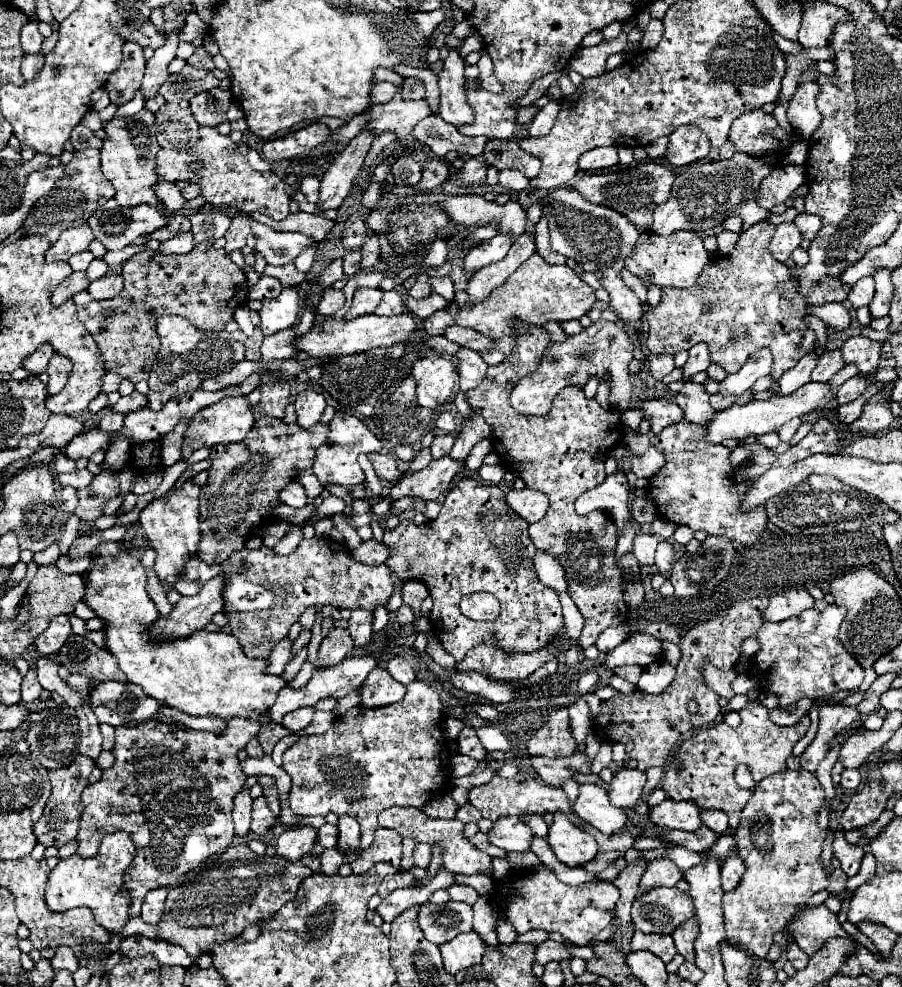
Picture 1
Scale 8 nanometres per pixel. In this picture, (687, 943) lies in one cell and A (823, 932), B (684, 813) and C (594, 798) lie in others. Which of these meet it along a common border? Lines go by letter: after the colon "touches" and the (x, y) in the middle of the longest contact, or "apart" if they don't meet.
A: apart
B: apart
C: apart

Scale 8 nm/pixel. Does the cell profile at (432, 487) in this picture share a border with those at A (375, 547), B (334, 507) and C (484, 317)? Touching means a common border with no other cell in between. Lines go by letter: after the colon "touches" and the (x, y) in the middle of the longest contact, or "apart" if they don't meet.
A: apart
B: apart
C: apart

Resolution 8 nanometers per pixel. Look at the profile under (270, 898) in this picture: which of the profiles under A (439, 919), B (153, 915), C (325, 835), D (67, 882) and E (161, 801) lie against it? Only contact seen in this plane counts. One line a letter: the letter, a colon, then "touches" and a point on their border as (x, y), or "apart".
A: apart
B: touches (160, 917)
C: apart
D: touches (124, 925)
E: touches (186, 874)

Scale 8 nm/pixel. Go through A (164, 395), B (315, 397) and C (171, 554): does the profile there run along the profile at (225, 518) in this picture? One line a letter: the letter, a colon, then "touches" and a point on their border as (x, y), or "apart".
A: apart
B: touches (307, 427)
C: touches (199, 522)

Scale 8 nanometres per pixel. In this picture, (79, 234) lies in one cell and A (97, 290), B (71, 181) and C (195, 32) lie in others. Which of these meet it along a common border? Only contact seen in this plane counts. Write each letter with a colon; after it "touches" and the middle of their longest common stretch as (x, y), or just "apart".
A: apart
B: touches (66, 229)
C: apart

